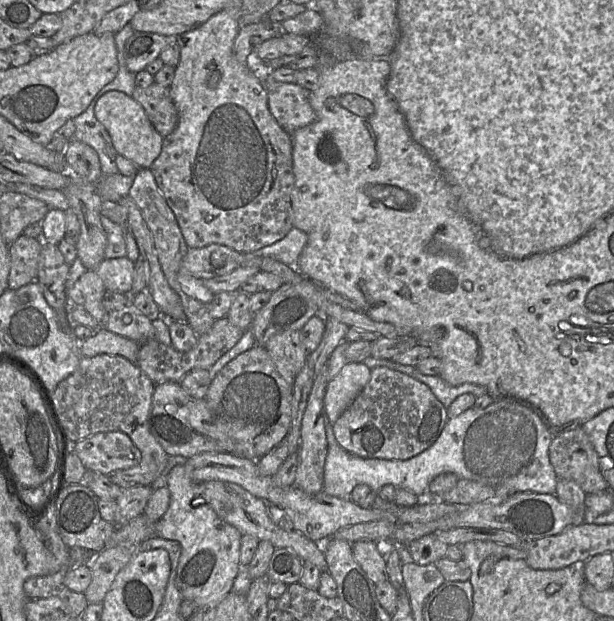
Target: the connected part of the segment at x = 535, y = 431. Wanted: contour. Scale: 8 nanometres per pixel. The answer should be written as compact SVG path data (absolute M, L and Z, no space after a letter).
M498 398L484 409L472 407L455 418L449 418L443 431L435 443L422 453L408 460L384 460L375 458L362 458L346 451L337 442L333 425L325 419L327 437L327 457L324 470L323 491L338 498L350 499L355 486L368 485L375 493L373 508L383 511L396 511L399 506L395 502L388 502L380 498L379 492L384 485L394 485L396 488L405 489L417 497L427 494L431 481L442 473L453 473L459 479L467 479L487 485L513 495L519 492L533 492L542 494L555 494L558 477L549 460L549 447L552 433L546 427L537 408L532 408L522 401L507 398Z

